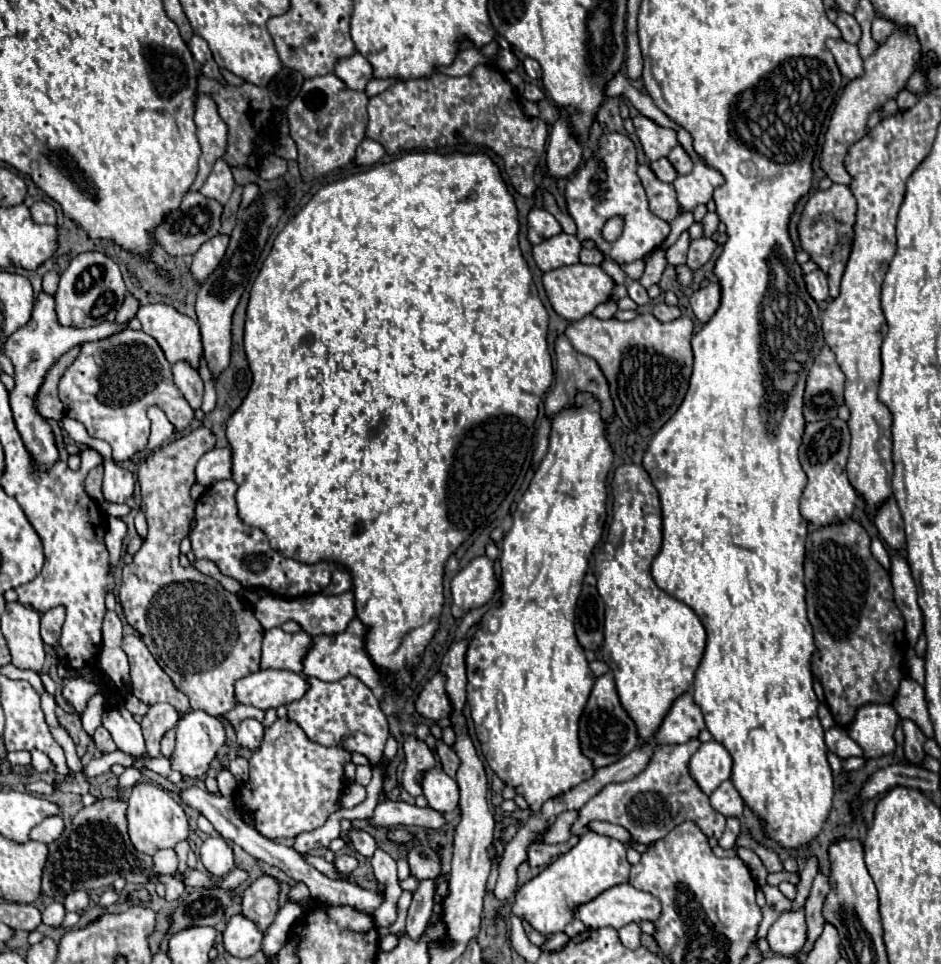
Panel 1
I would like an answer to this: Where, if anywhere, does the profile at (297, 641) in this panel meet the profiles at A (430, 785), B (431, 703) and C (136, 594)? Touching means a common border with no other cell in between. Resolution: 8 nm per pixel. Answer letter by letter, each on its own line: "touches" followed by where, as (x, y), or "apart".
A: apart
B: apart
C: touches (260, 650)

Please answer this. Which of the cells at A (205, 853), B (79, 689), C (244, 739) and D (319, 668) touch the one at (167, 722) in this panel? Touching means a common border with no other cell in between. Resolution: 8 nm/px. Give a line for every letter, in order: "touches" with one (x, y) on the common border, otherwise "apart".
A: apart
B: apart
C: apart
D: apart

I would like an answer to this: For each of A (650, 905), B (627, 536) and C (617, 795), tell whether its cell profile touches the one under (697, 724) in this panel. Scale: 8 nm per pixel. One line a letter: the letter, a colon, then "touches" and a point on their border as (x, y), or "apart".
A: apart
B: touches (668, 711)
C: touches (677, 744)

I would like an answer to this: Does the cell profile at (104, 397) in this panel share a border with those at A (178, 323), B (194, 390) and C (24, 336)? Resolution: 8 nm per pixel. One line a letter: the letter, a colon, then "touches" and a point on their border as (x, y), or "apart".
A: touches (158, 344)
B: touches (179, 389)
C: touches (104, 337)

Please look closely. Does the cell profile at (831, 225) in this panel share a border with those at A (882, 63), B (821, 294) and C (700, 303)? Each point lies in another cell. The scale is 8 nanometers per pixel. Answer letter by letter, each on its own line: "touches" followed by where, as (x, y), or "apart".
A: touches (841, 183)
B: touches (826, 279)
C: apart

